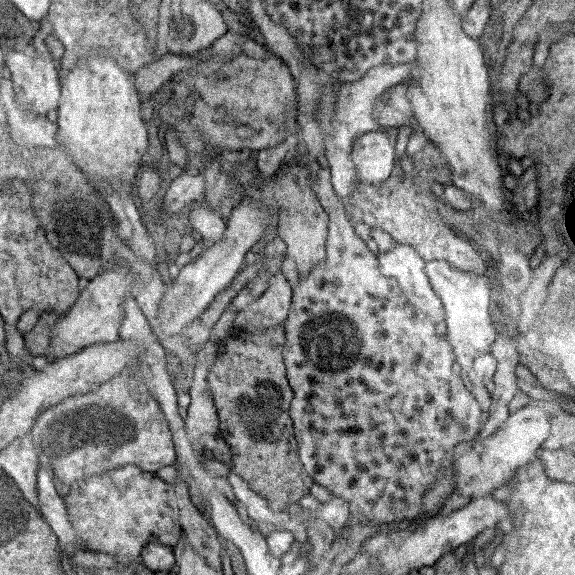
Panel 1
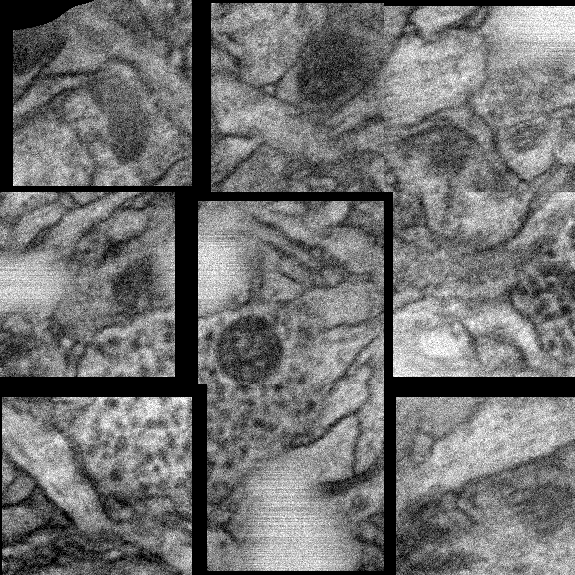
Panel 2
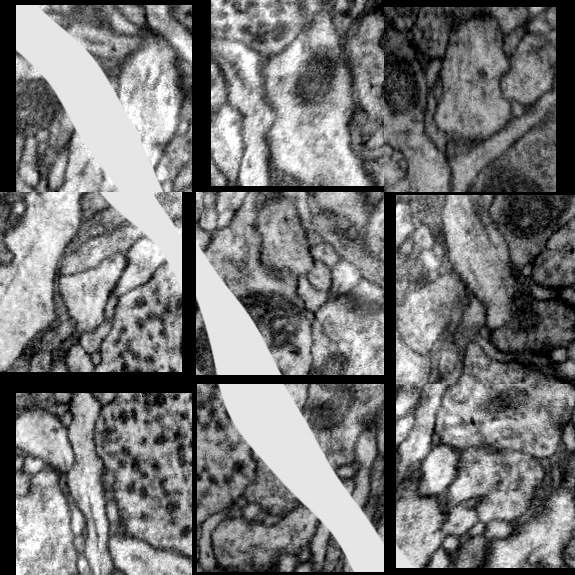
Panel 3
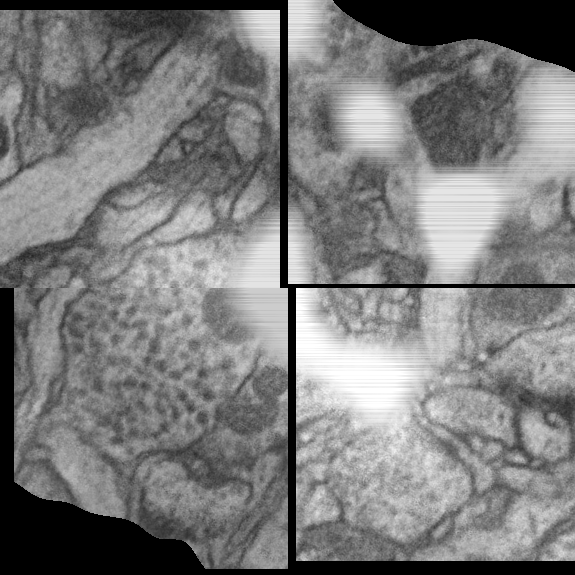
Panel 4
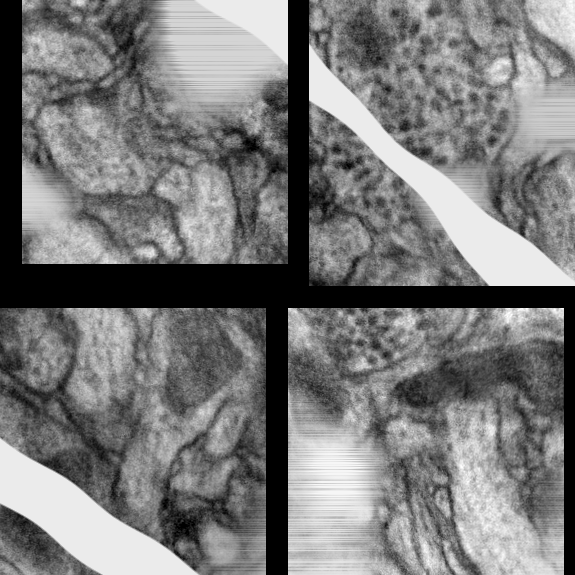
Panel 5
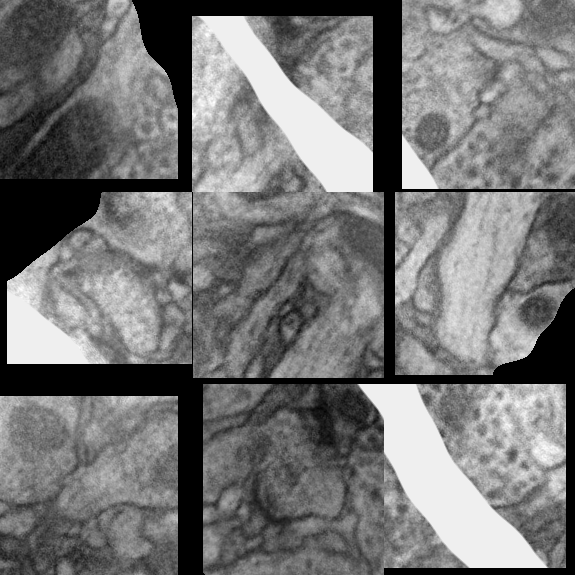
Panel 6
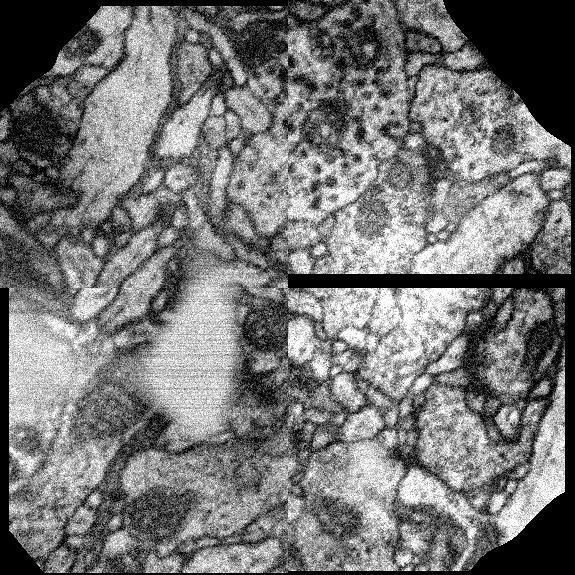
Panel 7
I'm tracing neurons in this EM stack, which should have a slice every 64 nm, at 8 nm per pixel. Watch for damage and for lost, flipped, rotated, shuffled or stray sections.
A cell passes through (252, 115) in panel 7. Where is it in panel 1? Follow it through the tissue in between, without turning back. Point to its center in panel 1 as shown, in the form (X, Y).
(486, 366)

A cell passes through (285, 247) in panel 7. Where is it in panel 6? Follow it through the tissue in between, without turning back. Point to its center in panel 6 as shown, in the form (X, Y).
(513, 102)

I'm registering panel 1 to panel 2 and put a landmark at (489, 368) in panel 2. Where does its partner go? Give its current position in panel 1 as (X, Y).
(412, 117)

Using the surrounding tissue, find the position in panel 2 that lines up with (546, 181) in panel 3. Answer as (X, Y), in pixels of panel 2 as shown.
(350, 21)

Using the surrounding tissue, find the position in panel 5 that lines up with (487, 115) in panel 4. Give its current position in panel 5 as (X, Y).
(173, 336)

